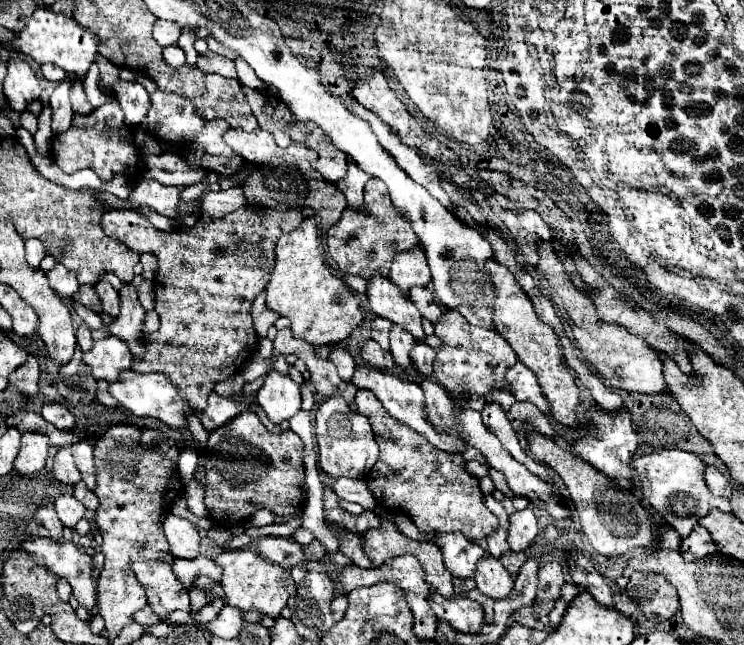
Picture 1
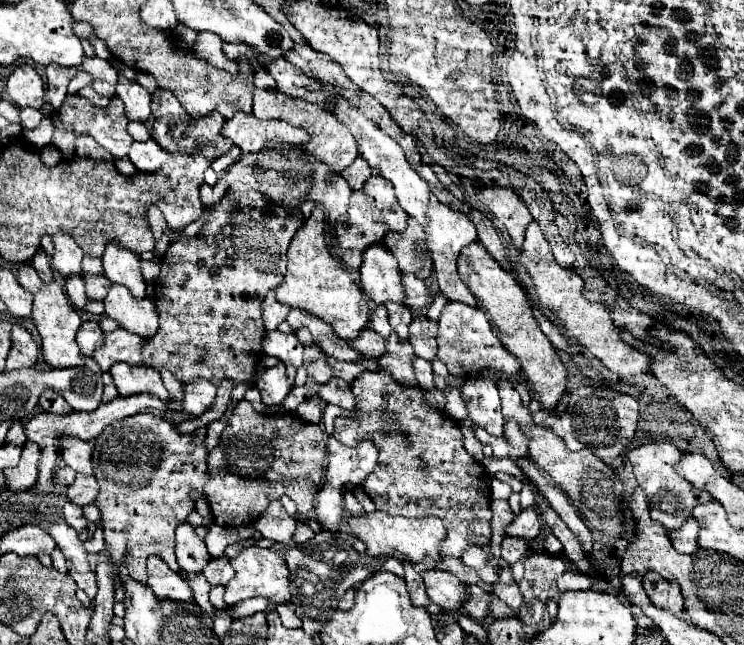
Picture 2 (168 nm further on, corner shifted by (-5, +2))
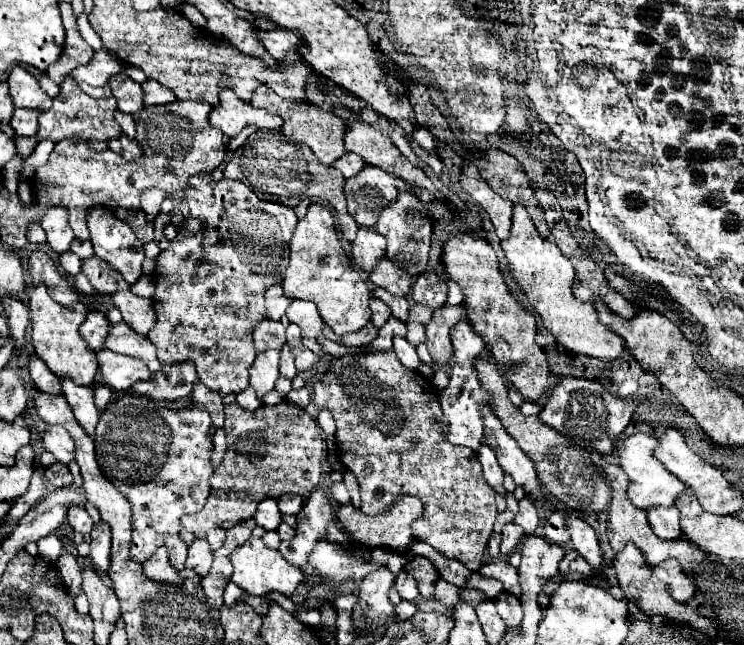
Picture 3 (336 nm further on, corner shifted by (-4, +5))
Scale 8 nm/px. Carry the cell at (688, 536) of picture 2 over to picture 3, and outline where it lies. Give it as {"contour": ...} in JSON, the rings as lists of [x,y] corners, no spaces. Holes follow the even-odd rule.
{"contour":[[[651,506],[647,510],[647,520],[649,520],[651,530],[663,540],[673,540],[673,538],[679,538],[681,534],[679,510],[675,506],[669,506],[669,508]]]}

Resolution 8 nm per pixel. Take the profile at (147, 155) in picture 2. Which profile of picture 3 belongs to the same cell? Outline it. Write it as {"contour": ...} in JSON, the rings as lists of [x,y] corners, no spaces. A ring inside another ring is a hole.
{"contour":[[[121,134],[119,138],[109,140],[109,150],[121,154],[121,156],[127,158],[127,160],[137,160],[137,158],[141,158],[141,148],[139,148],[139,144],[137,144],[135,140],[127,138],[125,134]]]}

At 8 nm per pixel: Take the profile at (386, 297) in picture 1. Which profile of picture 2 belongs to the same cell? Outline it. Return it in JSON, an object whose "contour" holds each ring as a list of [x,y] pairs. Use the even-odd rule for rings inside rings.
{"contour":[[[380,245],[366,249],[360,267],[360,283],[364,293],[378,305],[386,305],[388,301],[406,305],[398,263],[394,255]]]}

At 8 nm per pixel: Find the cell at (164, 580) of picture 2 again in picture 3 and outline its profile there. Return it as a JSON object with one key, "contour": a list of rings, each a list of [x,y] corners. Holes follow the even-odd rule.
{"contour":[[[159,546],[155,550],[155,554],[143,562],[143,572],[147,574],[147,578],[157,580],[157,582],[171,582],[171,584],[179,584],[183,582],[177,574],[177,570],[171,566],[169,562],[169,550],[165,546]]]}

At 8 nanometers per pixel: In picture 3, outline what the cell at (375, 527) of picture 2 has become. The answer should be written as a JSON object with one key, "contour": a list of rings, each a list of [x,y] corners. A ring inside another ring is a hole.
{"contour":[[[405,496],[405,498],[397,498],[397,502],[393,502],[393,506],[385,512],[385,514],[377,514],[377,516],[367,516],[363,514],[359,508],[355,508],[351,502],[339,506],[337,510],[337,520],[343,524],[343,528],[363,546],[369,548],[387,548],[387,550],[399,550],[403,552],[405,546],[413,540],[411,536],[411,528],[409,522],[417,520],[423,516],[423,504],[421,500],[413,498],[413,496]]]}

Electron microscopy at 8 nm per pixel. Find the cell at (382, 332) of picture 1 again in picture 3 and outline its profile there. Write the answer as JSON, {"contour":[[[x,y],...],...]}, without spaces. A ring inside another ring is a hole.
{"contour":[[[373,298],[373,300],[371,300],[371,312],[373,312],[371,322],[373,322],[377,328],[381,328],[381,326],[389,320],[389,316],[391,316],[389,306],[387,306],[385,302],[381,302],[379,298]]]}

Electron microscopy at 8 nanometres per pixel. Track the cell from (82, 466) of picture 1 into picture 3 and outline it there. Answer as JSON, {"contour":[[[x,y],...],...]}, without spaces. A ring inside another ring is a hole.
{"contour":[[[45,426],[43,430],[43,448],[51,452],[59,462],[69,464],[75,458],[75,448],[69,432],[63,426]]]}

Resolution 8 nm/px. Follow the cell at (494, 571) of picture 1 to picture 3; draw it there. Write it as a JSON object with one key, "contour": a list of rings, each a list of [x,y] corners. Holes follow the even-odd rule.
{"contour":[[[501,594],[497,600],[495,600],[495,606],[501,614],[501,618],[505,620],[507,628],[519,628],[521,620],[523,620],[523,610],[521,610],[521,604],[519,600],[513,596],[513,594]]]}

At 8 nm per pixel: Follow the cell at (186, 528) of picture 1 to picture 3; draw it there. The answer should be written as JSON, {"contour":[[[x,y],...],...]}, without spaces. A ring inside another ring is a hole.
{"contour":[[[195,540],[191,546],[189,546],[189,556],[187,556],[187,568],[197,572],[199,576],[205,576],[211,568],[211,562],[213,562],[213,550],[209,548],[209,542],[207,540]]]}

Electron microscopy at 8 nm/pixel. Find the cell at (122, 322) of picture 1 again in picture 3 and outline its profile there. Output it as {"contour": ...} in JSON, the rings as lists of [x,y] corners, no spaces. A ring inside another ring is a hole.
{"contour":[[[93,206],[87,216],[87,228],[95,256],[109,262],[129,284],[133,284],[141,276],[141,262],[145,254],[143,244],[135,238],[129,224],[115,218],[115,214],[105,206]]]}

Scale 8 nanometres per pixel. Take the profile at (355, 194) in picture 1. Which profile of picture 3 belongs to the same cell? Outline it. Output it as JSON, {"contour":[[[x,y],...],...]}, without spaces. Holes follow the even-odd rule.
{"contour":[[[345,152],[345,154],[341,156],[341,160],[333,162],[333,168],[341,170],[341,174],[343,174],[345,178],[349,178],[349,176],[353,176],[353,174],[361,172],[361,170],[365,168],[365,162],[363,162],[363,158],[361,158],[359,154]]]}

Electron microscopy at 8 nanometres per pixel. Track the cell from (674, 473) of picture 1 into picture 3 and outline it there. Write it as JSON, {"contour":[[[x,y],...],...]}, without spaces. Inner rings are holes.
{"contour":[[[633,434],[629,438],[617,440],[615,448],[619,454],[619,464],[625,470],[629,478],[627,486],[627,498],[637,506],[637,508],[649,508],[649,506],[673,506],[675,498],[685,490],[685,484],[679,482],[669,470],[663,468],[663,464],[653,456],[653,450],[657,446],[657,438],[647,436],[647,434]]]}

